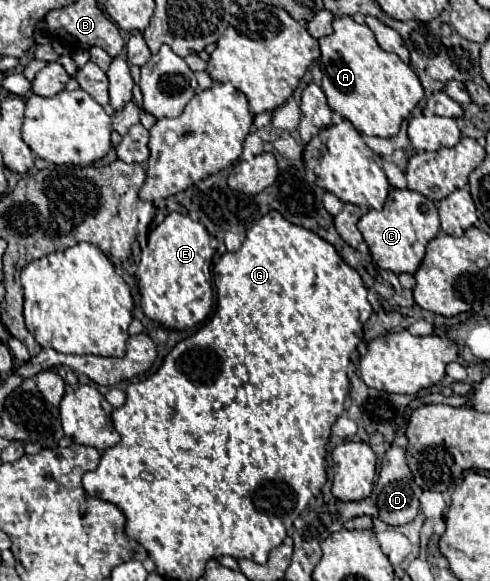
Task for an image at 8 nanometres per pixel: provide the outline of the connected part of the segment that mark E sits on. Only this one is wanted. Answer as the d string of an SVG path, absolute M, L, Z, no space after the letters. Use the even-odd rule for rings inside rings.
M170 212L162 224L137 236L141 260L136 273L144 314L166 328L192 328L204 322L212 308L212 258L208 230L180 212Z

